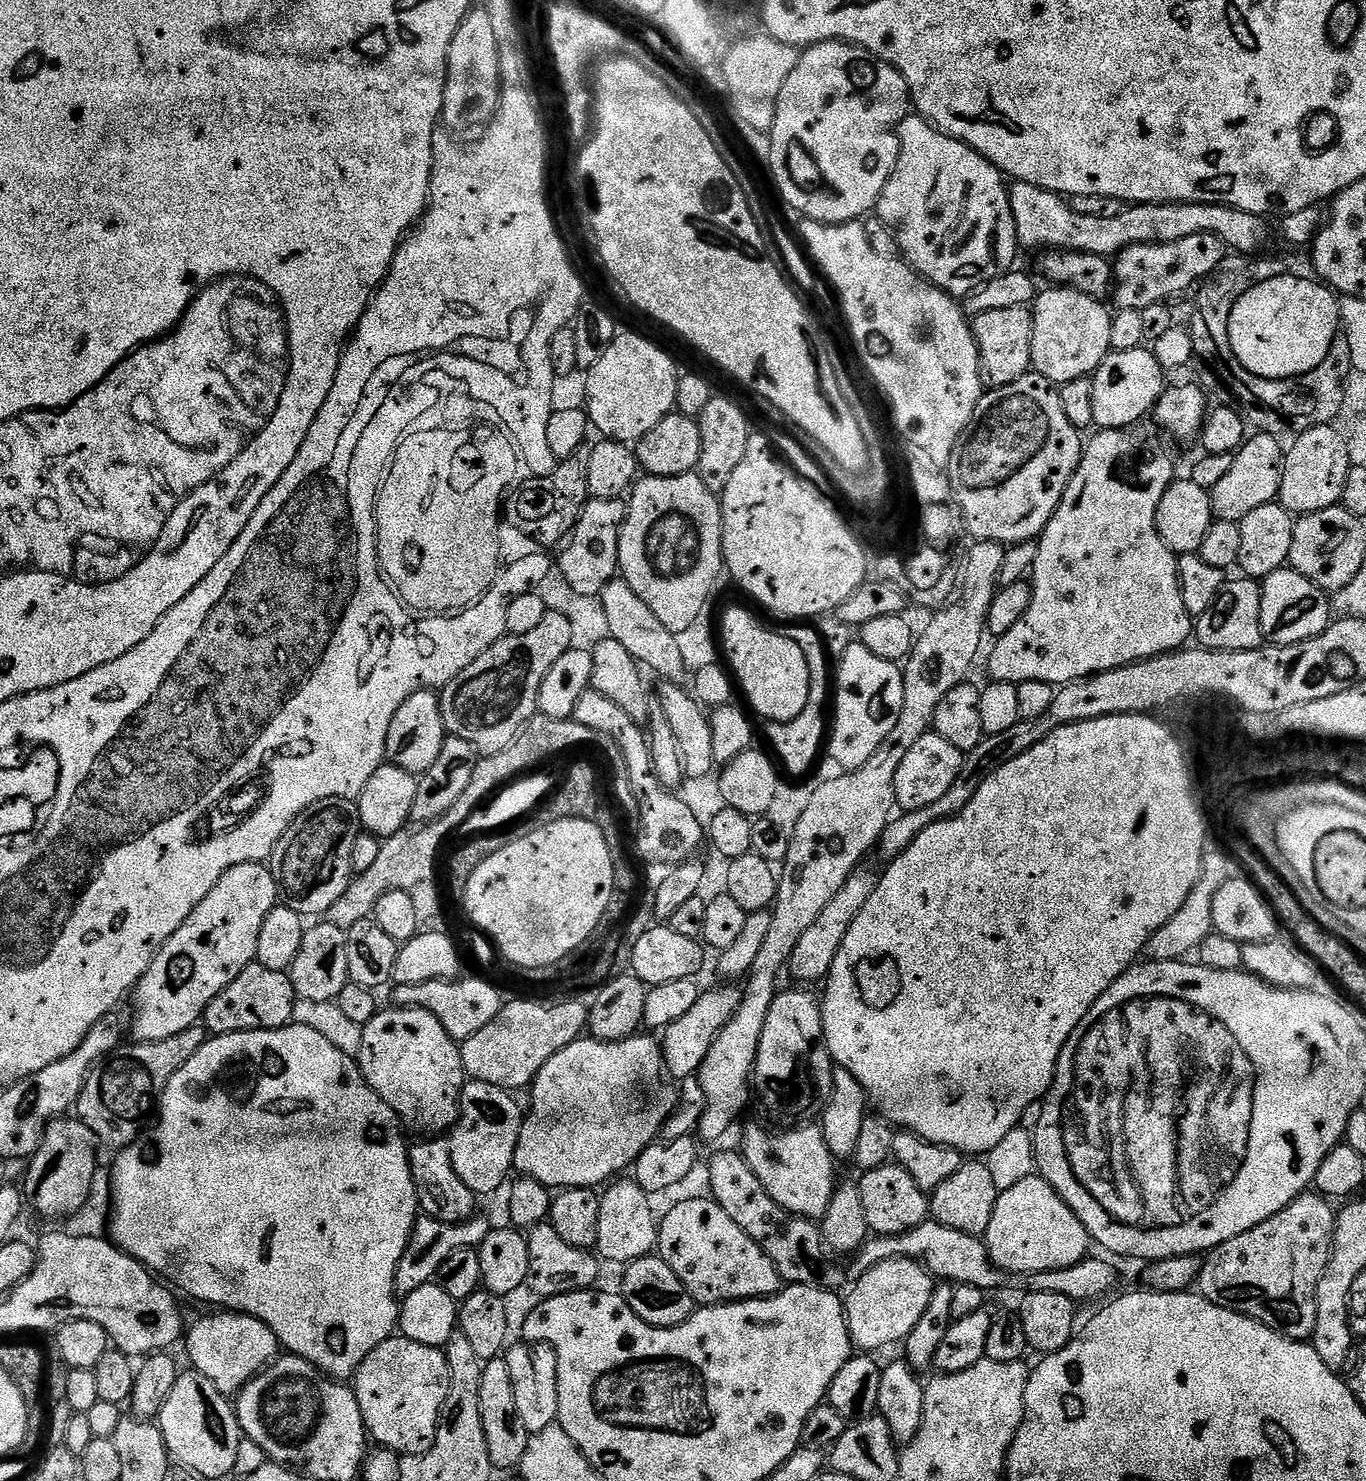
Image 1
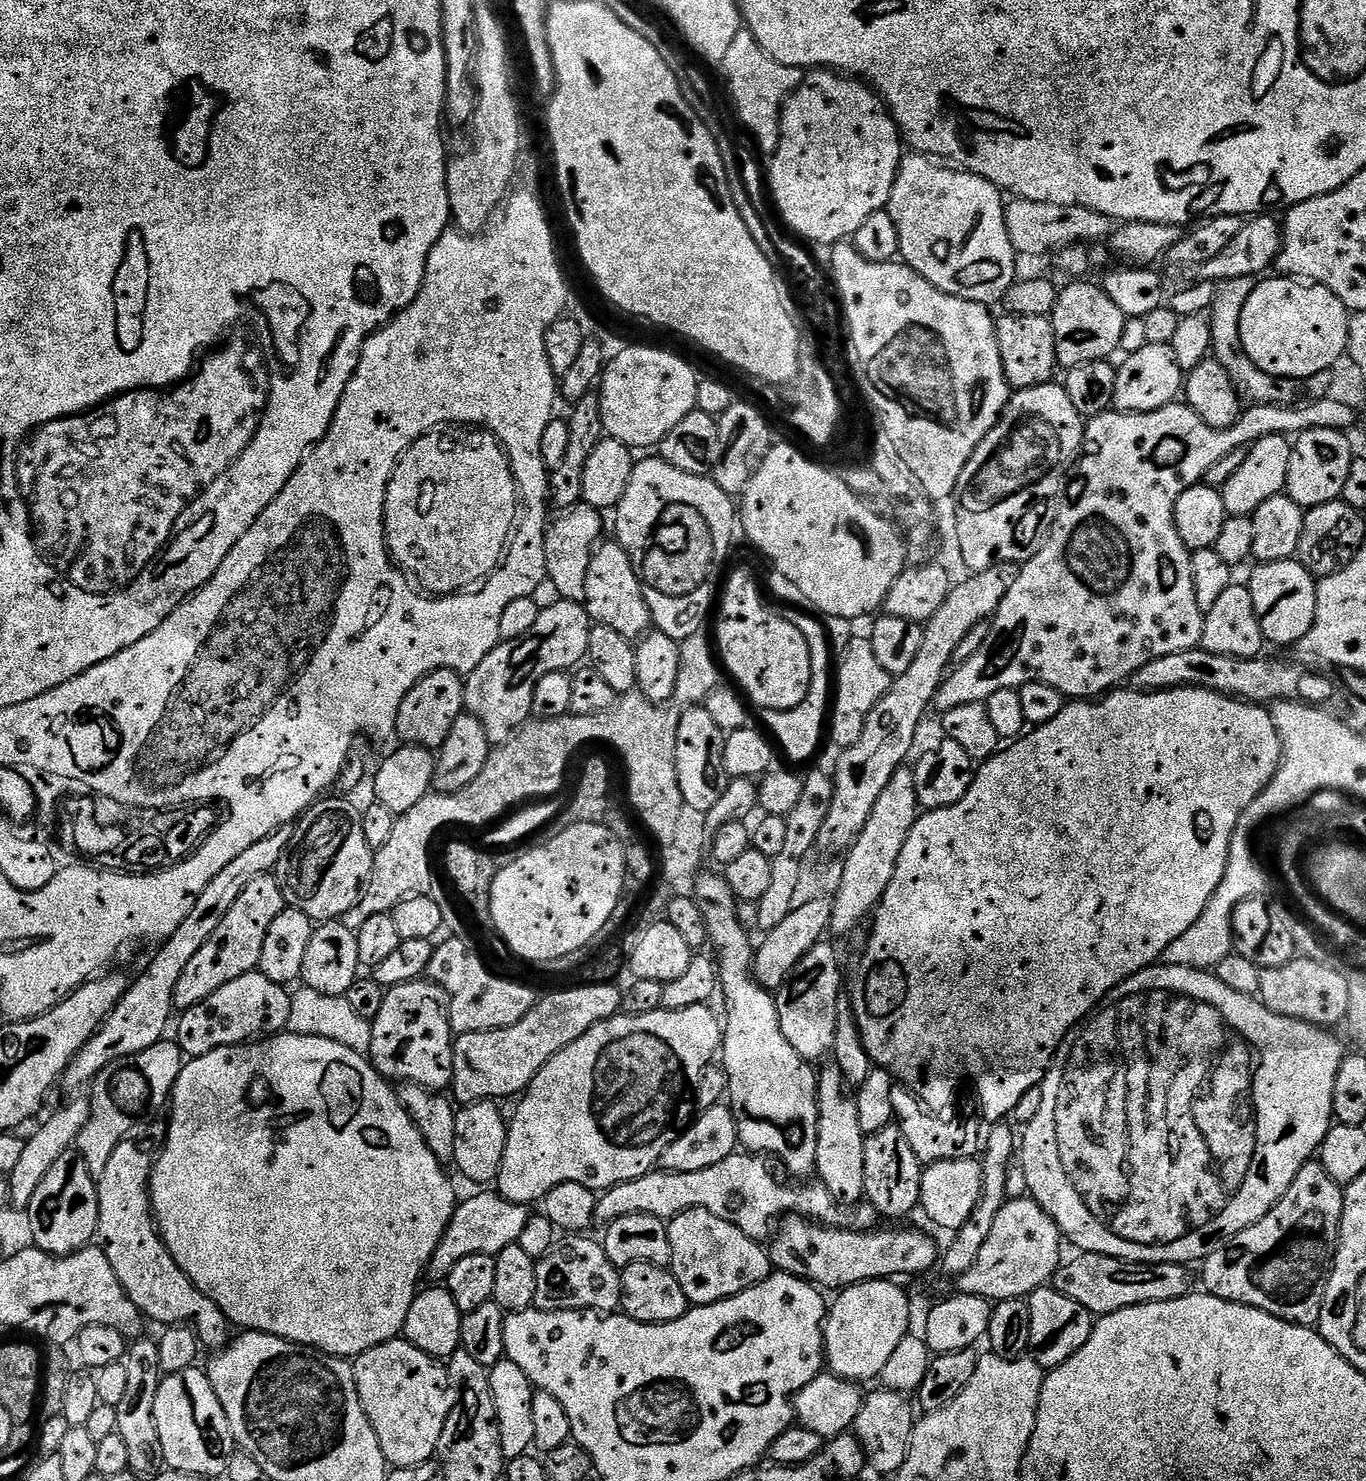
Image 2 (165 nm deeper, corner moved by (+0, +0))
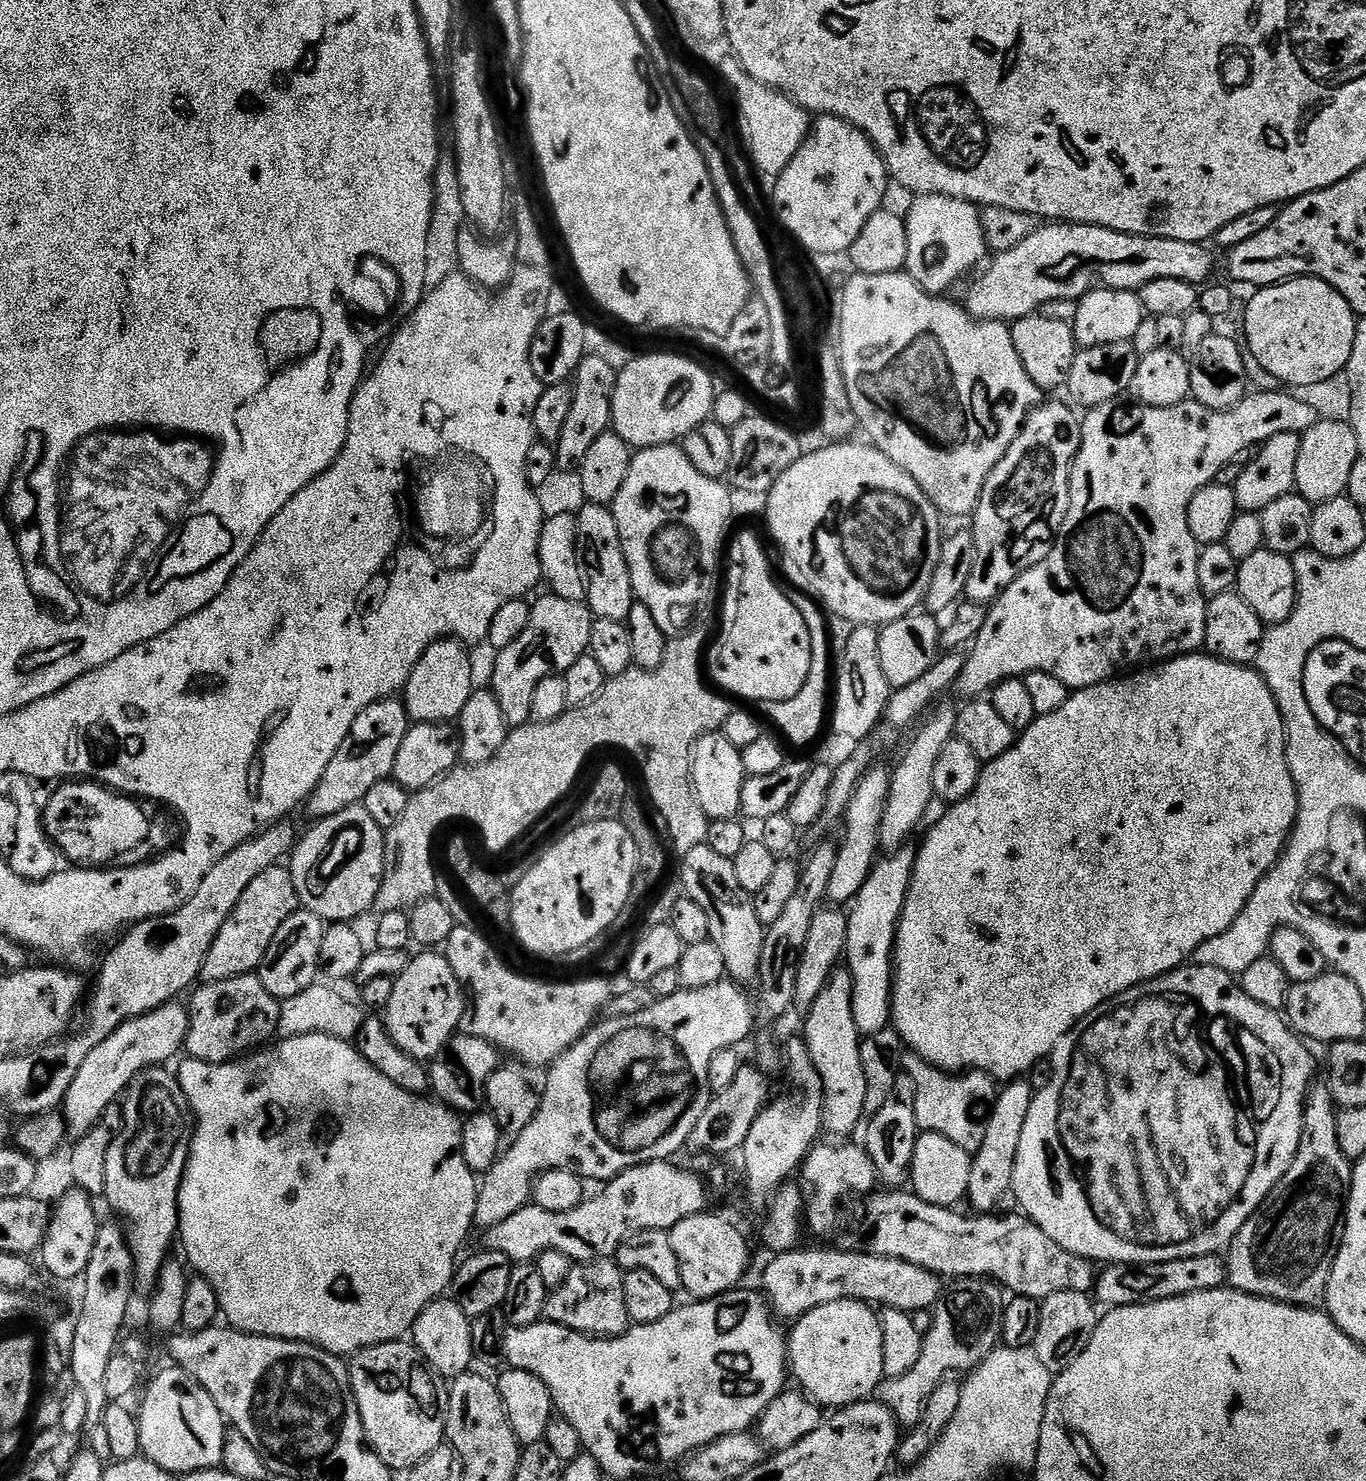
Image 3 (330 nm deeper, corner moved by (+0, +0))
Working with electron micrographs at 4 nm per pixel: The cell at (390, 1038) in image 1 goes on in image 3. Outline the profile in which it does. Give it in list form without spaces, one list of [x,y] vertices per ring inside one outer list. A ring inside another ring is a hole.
[[[424,950],[419,954],[421,956],[413,955],[408,961],[406,970],[402,970],[402,974],[395,977],[394,995],[384,1007],[382,1019],[388,1028],[390,1038],[394,1038],[394,1042],[398,1042],[398,1046],[402,1046],[406,1054],[410,1054],[415,1060],[421,1062],[431,1062],[444,1050],[449,1040],[457,1035],[460,1020],[464,1017],[466,997],[454,970],[450,970],[450,962],[443,954],[436,950]]]

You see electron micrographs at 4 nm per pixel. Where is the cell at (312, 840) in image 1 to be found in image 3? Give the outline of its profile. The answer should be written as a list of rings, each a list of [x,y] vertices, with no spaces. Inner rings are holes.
[[[355,804],[346,810],[342,810],[338,814],[334,814],[325,820],[316,820],[313,823],[313,828],[308,833],[301,835],[296,841],[295,848],[290,853],[290,871],[294,878],[294,890],[298,894],[301,905],[307,911],[318,914],[326,922],[352,922],[355,921],[355,916],[360,916],[365,911],[366,913],[371,909],[372,903],[378,898],[378,890],[382,886],[382,878],[384,877],[384,837],[386,835],[385,829],[378,826],[378,822],[374,822],[374,818],[370,818],[370,814],[364,809],[363,804]]]

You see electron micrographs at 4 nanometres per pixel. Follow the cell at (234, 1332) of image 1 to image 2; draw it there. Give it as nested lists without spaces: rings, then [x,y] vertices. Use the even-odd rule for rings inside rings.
[[[132,1138],[123,1140],[118,1150],[114,1150],[106,1171],[98,1177],[95,1243],[106,1254],[110,1266],[114,1266],[118,1282],[122,1282],[122,1290],[126,1290],[130,1302],[134,1302],[151,1323],[153,1320],[159,1326],[171,1326],[190,1322],[205,1349],[223,1349],[230,1340],[228,1319],[217,1304],[210,1302],[210,1298],[186,1278],[182,1266],[174,1262],[170,1250],[164,1245],[152,1215],[150,1189],[154,1156],[134,1141]]]

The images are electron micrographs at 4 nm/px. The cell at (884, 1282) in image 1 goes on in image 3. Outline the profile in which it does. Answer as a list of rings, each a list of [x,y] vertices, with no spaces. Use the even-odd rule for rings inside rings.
[[[862,1300],[826,1302],[826,1306],[818,1306],[804,1313],[791,1328],[787,1333],[791,1379],[797,1380],[801,1384],[797,1385],[825,1409],[839,1410],[860,1400],[867,1400],[875,1393],[880,1381],[885,1379],[882,1366],[882,1326],[877,1309],[873,1305]]]

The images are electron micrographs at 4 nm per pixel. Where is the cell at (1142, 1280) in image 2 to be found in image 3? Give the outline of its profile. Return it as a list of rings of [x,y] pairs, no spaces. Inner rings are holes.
[[[1220,1254],[1178,1258],[1174,1262],[1158,1262],[1157,1264],[1110,1264],[1103,1271],[1097,1275],[1094,1296],[1101,1305],[1104,1303],[1103,1307],[1108,1310],[1135,1304],[1149,1304],[1186,1294],[1198,1294],[1206,1290],[1222,1288],[1225,1287],[1228,1278],[1226,1260]]]

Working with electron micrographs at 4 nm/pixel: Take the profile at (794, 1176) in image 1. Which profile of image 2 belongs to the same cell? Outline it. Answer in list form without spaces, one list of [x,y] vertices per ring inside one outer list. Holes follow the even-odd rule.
[[[701,871],[695,877],[694,895],[698,906],[702,910],[702,918],[706,918],[706,926],[708,927],[708,939],[711,947],[716,947],[715,955],[718,957],[718,967],[720,970],[720,988],[722,989],[722,996],[724,992],[724,1004],[728,1007],[728,1020],[723,1021],[722,1024],[722,1067],[724,1073],[728,1075],[728,1095],[727,1099],[730,1101],[730,1107],[734,1118],[736,1119],[736,1138],[741,1149],[747,1150],[752,1154],[767,1154],[769,1157],[777,1156],[782,1163],[788,1167],[788,1172],[792,1176],[808,1176],[811,1177],[816,1170],[816,1151],[818,1150],[818,1098],[816,1097],[816,1081],[818,1079],[818,1072],[809,1061],[805,1060],[802,1054],[798,1054],[798,1050],[794,1050],[794,1046],[790,1046],[789,1039],[786,1034],[782,1032],[782,1022],[778,1018],[778,1006],[776,1005],[775,995],[769,989],[764,988],[756,981],[756,974],[752,971],[752,964],[754,961],[754,940],[750,937],[749,929],[742,926],[740,915],[738,914],[738,901],[734,890],[730,890],[728,881],[724,879],[723,875],[712,872]]]

